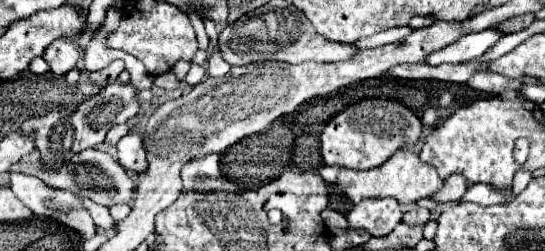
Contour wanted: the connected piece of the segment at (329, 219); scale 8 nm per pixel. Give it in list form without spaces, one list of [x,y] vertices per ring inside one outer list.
[[[326,209],[326,211],[322,213],[322,219],[324,219],[326,225],[336,225],[338,229],[346,229],[346,227],[348,227],[346,217],[344,217],[342,213],[338,213],[338,211],[332,211],[332,209]]]

